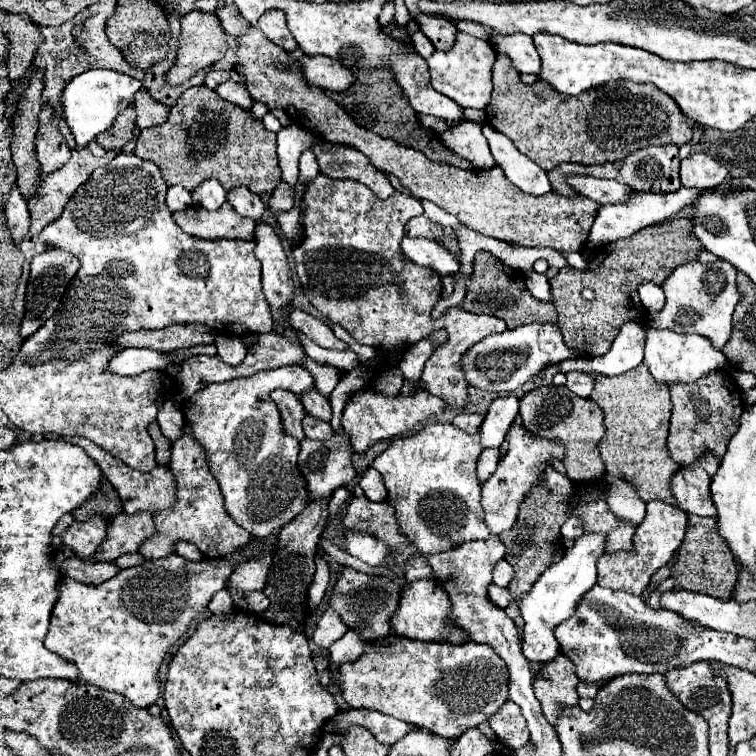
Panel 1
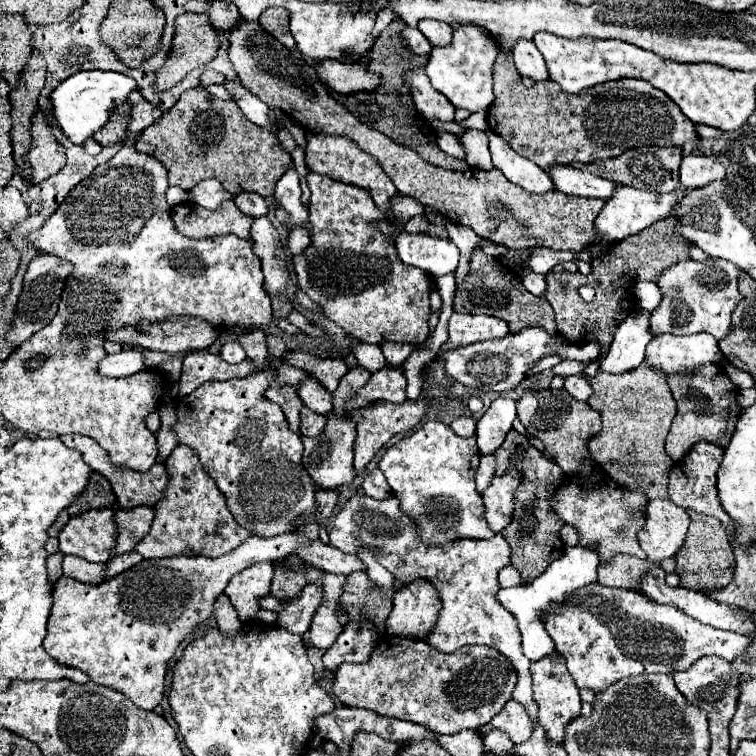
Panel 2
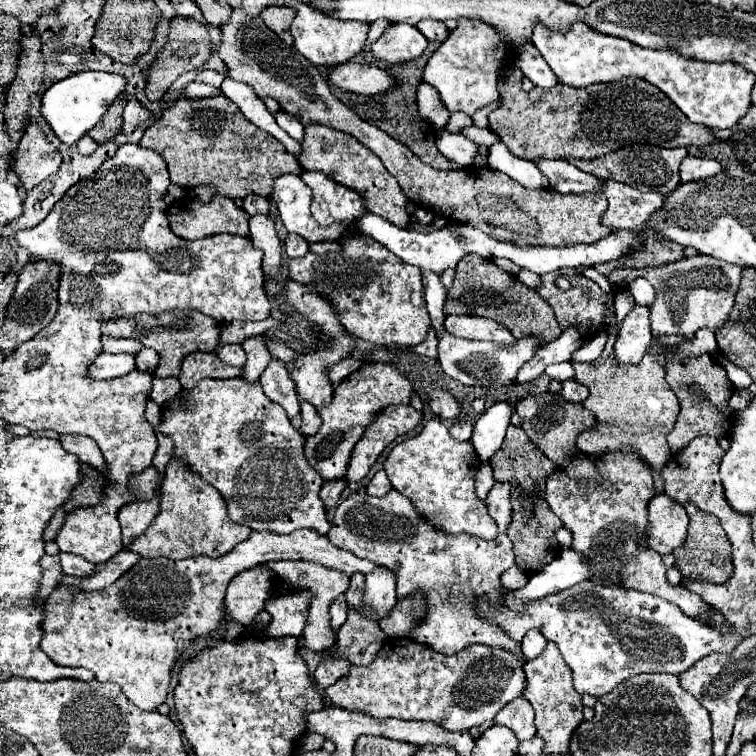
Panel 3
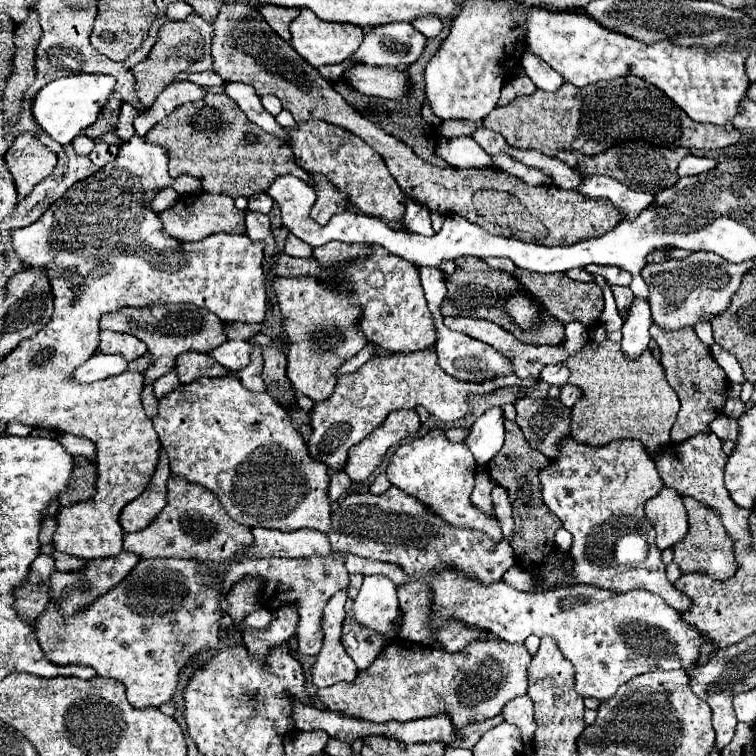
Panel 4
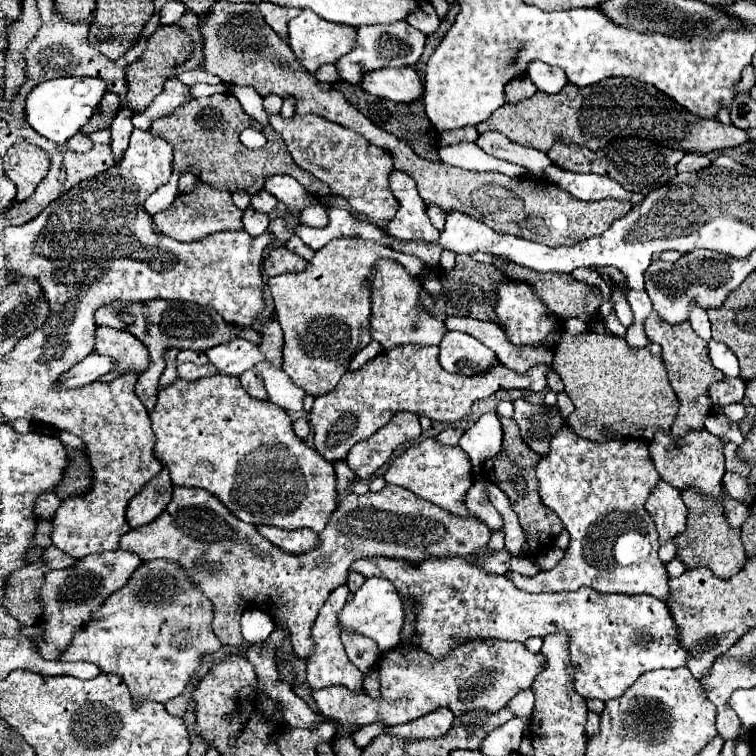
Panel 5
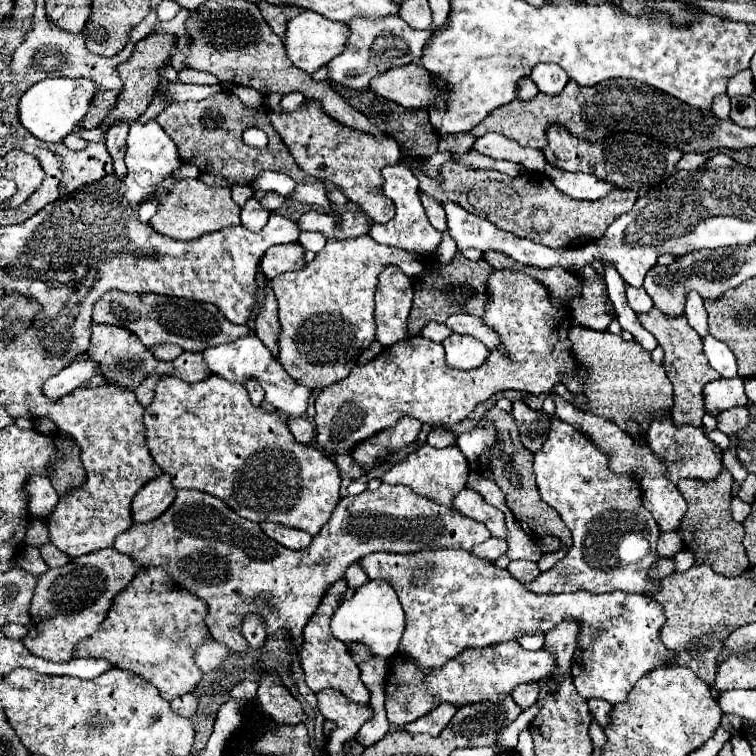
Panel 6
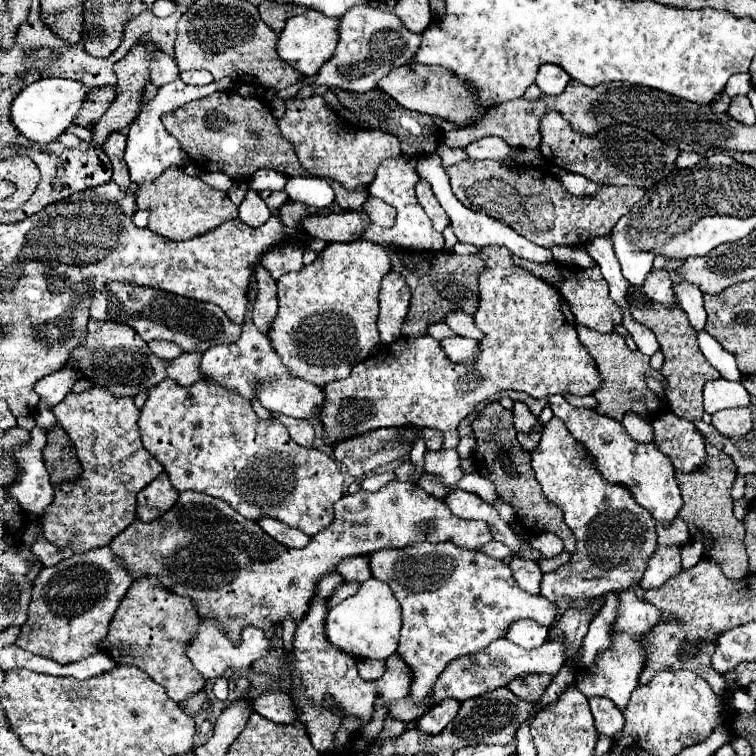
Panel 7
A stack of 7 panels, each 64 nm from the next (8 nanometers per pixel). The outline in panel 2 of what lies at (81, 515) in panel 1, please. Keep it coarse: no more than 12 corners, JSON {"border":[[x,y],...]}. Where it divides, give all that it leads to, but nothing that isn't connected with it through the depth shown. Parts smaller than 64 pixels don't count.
{"border":[[102,474],[88,486],[68,506],[70,516],[114,506],[116,496]]}

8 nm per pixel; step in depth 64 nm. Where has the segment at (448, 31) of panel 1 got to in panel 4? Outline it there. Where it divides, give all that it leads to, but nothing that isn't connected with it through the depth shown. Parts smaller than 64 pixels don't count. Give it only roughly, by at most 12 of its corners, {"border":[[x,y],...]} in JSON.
{"border":[[418,16],[412,26],[426,38],[442,32],[438,16]]}

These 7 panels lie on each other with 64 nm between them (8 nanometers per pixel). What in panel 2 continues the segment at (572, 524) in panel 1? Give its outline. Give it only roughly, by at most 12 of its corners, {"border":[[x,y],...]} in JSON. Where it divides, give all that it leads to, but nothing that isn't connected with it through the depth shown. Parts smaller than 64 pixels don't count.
{"border":[[572,526],[560,530],[560,540],[566,546],[578,544],[578,532]]}

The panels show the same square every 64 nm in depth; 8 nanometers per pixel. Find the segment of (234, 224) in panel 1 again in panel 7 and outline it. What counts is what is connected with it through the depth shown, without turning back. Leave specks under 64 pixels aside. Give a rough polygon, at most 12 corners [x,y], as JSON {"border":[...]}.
{"border":[[170,166],[140,184],[148,228],[190,240],[238,218],[226,192]]}

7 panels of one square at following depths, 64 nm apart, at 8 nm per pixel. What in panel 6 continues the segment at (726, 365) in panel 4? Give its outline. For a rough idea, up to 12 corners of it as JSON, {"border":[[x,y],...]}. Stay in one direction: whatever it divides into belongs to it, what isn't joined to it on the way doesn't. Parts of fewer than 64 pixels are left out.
{"border":[[704,336],[704,354],[720,376],[730,378],[730,348]]}

